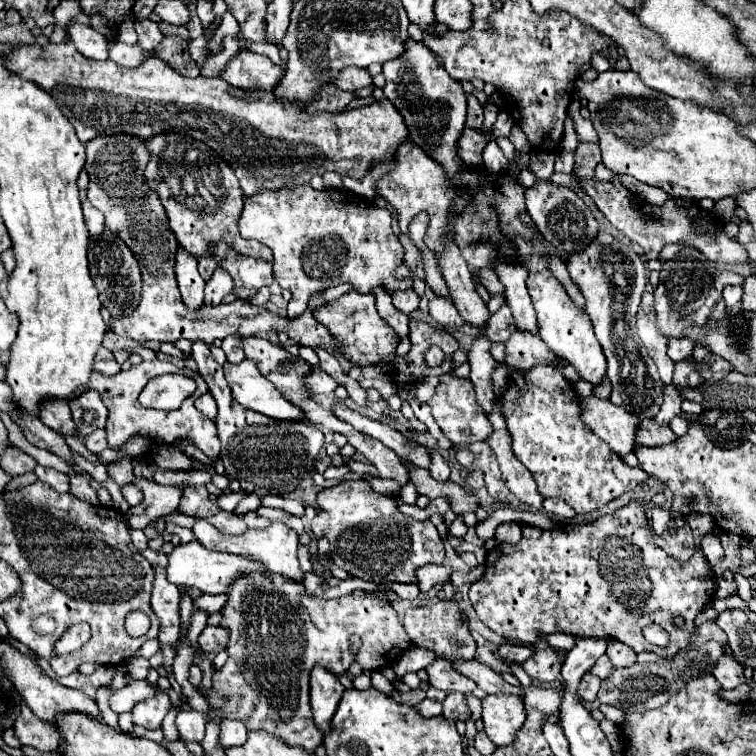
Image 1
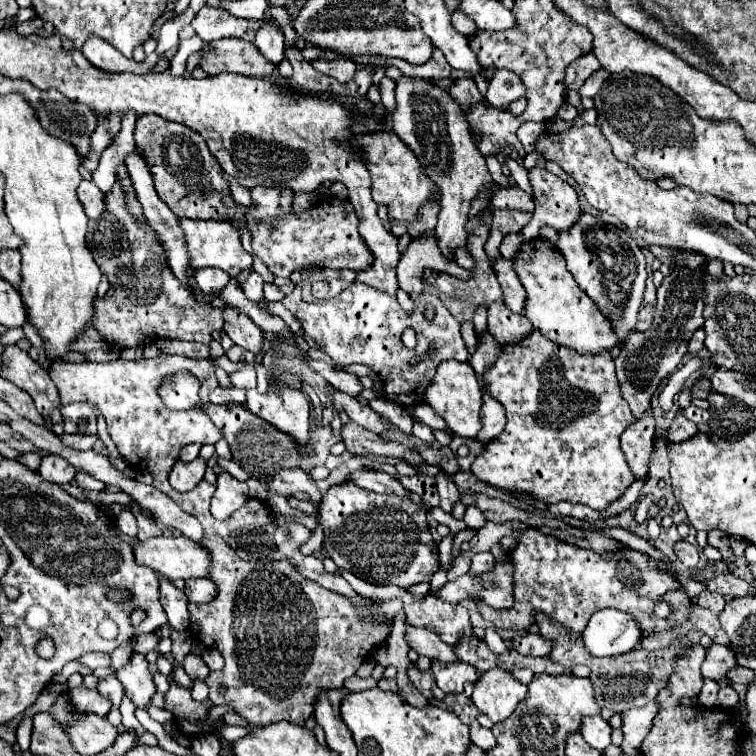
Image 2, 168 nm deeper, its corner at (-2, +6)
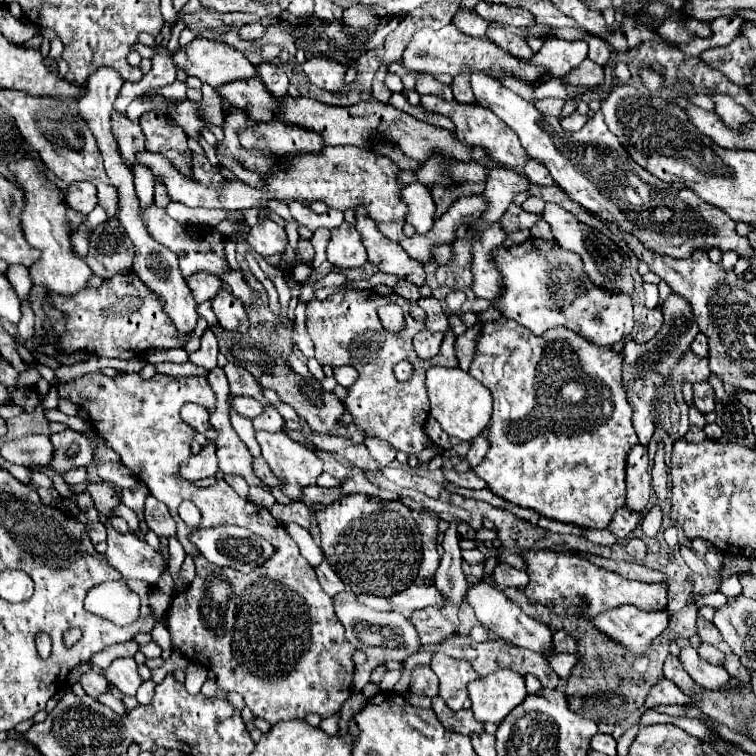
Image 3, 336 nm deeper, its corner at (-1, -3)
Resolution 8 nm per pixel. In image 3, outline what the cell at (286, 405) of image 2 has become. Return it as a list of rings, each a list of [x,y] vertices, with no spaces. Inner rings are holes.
[[[259,430],[259,432],[255,432],[255,436],[257,436],[257,442],[259,442],[261,450],[263,450],[265,462],[269,464],[269,468],[273,470],[273,474],[285,484],[283,494],[287,498],[295,500],[295,502],[301,500],[301,488],[317,482],[317,476],[323,472],[323,460],[317,456],[315,450],[303,446],[301,442],[291,440],[289,434],[285,434],[283,430],[279,430],[279,432]]]

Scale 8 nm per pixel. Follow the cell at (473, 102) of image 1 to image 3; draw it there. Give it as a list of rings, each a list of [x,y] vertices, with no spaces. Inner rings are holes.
[[[467,74],[455,76],[451,88],[453,88],[453,96],[455,96],[457,102],[463,102],[463,104],[471,104],[471,102],[475,102],[473,92],[471,92],[471,86],[469,86],[469,76],[467,76]]]

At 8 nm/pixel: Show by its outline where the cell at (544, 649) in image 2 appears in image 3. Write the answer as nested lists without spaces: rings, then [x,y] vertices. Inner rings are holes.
[[[563,630],[553,632],[553,646],[555,646],[555,650],[563,650],[563,652],[569,652],[569,654],[577,652],[575,640],[567,632],[563,632]]]

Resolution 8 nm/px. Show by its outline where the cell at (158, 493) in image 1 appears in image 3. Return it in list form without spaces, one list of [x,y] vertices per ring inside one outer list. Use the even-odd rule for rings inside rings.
[[[207,442],[207,446],[203,446],[203,450],[197,456],[191,456],[189,460],[183,462],[181,476],[187,482],[197,482],[201,478],[215,476],[217,470],[219,468],[217,468],[217,458],[215,458],[215,444]]]

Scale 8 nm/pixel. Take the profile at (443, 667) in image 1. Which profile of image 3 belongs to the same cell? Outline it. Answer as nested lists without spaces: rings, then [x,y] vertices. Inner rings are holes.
[[[437,652],[431,660],[431,670],[439,678],[439,694],[451,710],[461,710],[467,700],[467,684],[477,680],[479,674],[467,660],[455,660]]]

